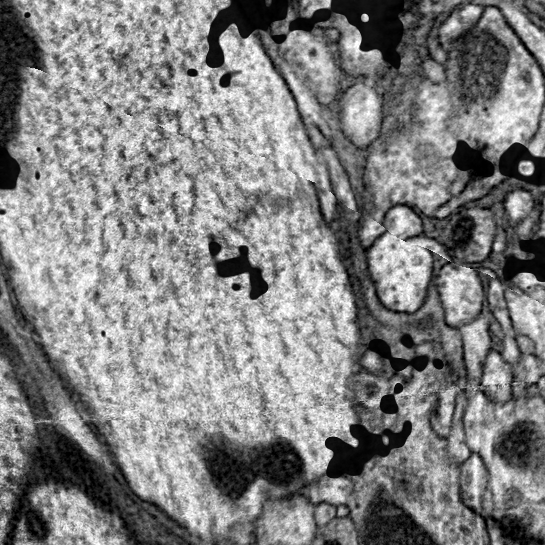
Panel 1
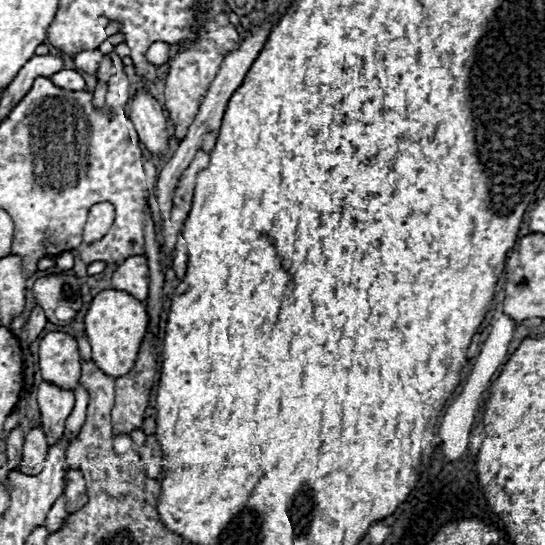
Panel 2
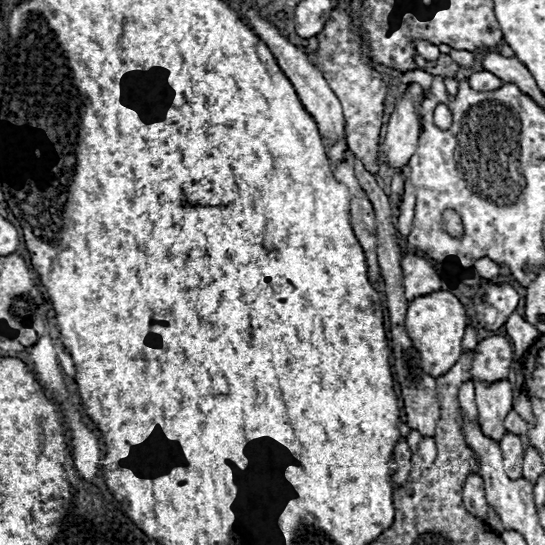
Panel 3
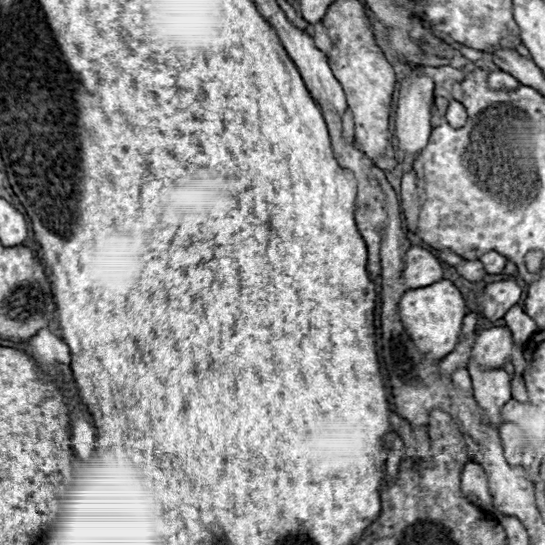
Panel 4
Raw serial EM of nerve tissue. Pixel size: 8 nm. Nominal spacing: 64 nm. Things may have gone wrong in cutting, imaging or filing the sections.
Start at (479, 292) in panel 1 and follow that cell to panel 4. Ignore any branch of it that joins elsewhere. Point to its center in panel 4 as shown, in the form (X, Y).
(494, 346)

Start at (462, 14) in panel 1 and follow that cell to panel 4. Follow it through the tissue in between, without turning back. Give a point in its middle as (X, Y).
(499, 79)

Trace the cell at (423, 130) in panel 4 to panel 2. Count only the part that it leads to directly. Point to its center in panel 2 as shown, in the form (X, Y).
(146, 115)

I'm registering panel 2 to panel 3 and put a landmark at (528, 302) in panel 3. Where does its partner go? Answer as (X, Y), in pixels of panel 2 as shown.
(22, 299)

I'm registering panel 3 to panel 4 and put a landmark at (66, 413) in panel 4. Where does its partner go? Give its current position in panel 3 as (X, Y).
(69, 430)

